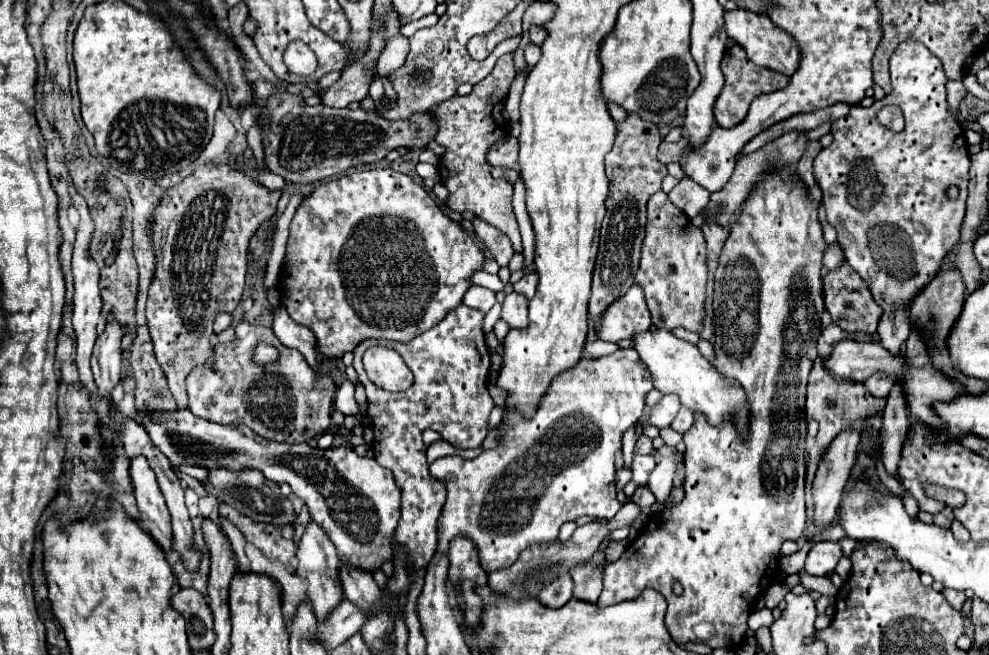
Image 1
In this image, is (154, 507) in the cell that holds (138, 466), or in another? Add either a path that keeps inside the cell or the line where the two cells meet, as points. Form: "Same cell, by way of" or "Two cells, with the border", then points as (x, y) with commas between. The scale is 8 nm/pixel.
Same cell, by way of (146, 508)

